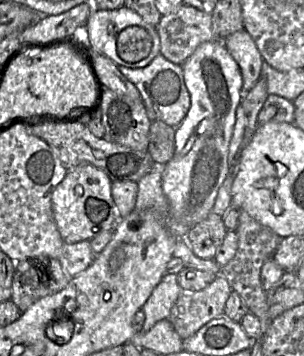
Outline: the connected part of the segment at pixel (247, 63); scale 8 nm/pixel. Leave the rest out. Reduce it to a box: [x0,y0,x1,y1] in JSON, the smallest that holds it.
[219,29,263,92]

